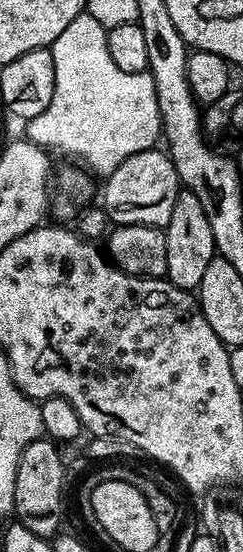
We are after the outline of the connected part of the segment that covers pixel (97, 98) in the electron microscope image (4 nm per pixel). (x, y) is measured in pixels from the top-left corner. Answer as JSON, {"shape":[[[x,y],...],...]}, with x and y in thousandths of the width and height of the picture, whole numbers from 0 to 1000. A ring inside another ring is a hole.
{"shape":[[[300,49],[243,63],[210,87],[226,107],[226,172],[210,172],[210,187],[193,201],[177,201],[177,208],[115,214],[99,221],[99,246],[115,254],[189,274],[239,270],[243,275],[272,277],[284,288],[329,295],[383,317],[465,313],[473,303],[490,303],[490,295],[506,295],[539,281],[572,281],[572,274],[634,268],[642,255],[630,254],[667,246],[663,205],[646,197],[630,138],[609,129],[584,136],[490,129],[490,121],[457,114],[428,65],[329,67]]]}

